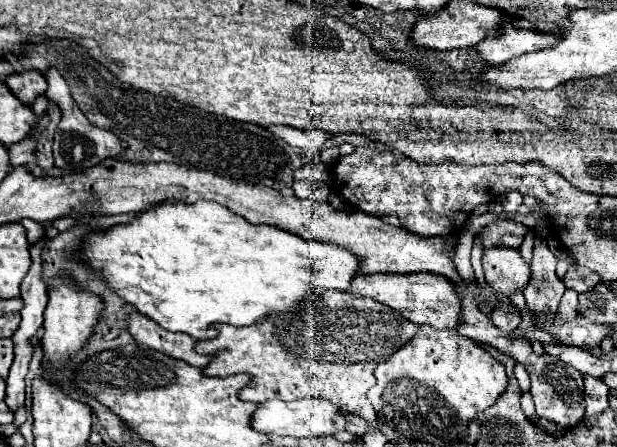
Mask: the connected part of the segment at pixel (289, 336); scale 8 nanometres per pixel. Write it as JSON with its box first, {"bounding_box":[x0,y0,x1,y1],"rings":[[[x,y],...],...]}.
{"bounding_box":[194,288,416,422],"rings":[[[314,288],[302,304],[294,304],[284,314],[270,314],[252,326],[212,327],[218,329],[220,336],[196,342],[194,348],[198,354],[212,356],[202,372],[206,376],[250,374],[252,382],[240,390],[242,400],[260,404],[276,396],[282,400],[316,396],[338,404],[366,422],[376,420],[374,408],[366,398],[366,392],[376,382],[374,368],[416,332],[412,322],[372,298],[350,298],[346,292],[324,288]]]}

